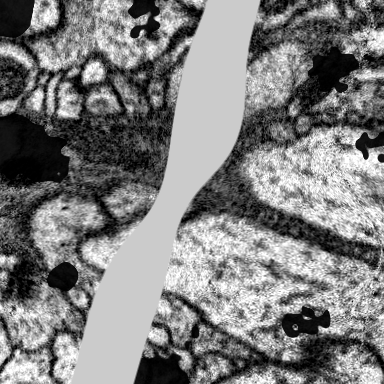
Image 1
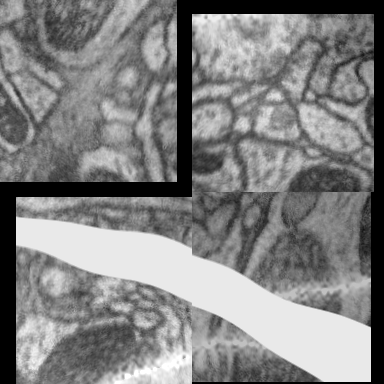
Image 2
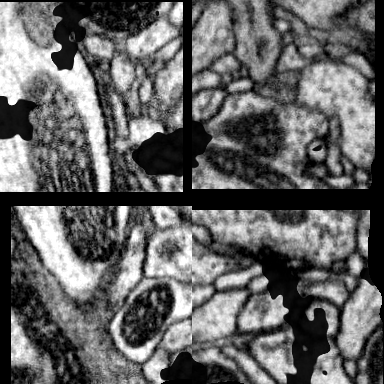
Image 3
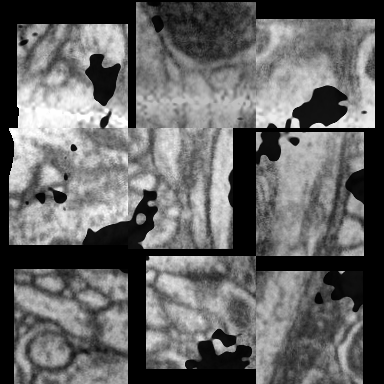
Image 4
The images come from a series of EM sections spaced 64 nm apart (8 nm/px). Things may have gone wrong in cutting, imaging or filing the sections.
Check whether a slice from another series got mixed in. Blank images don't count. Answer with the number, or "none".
1

